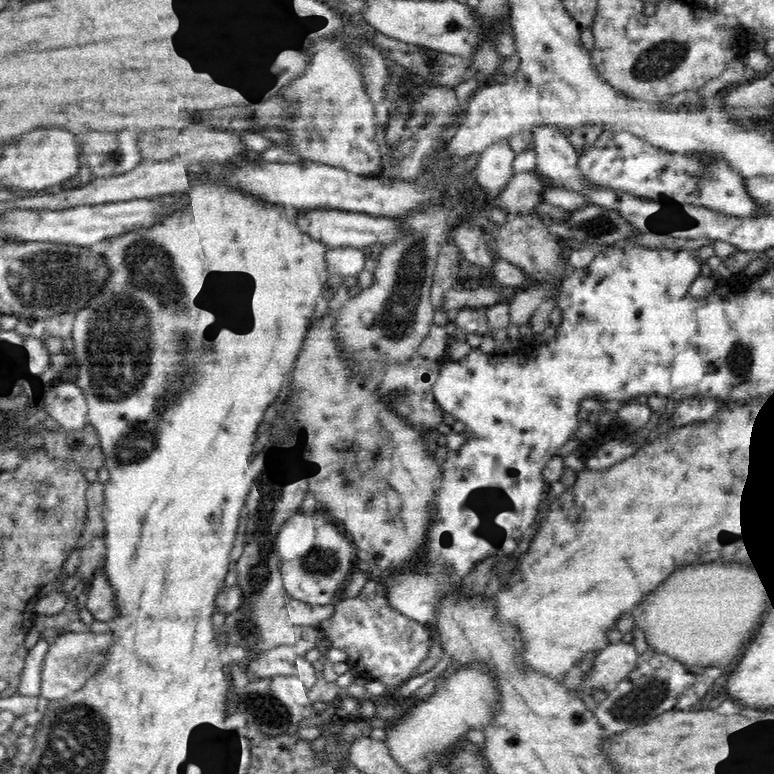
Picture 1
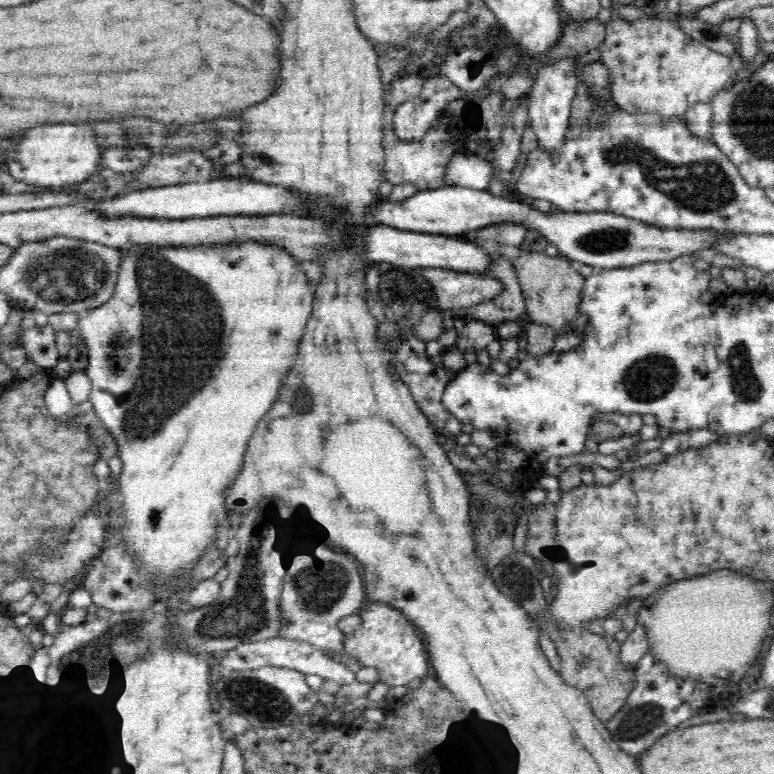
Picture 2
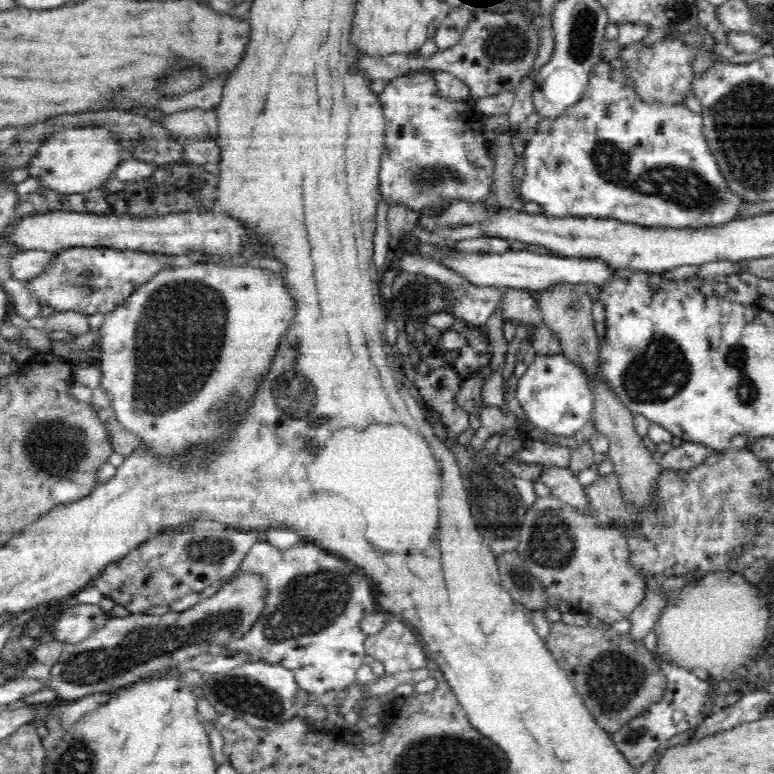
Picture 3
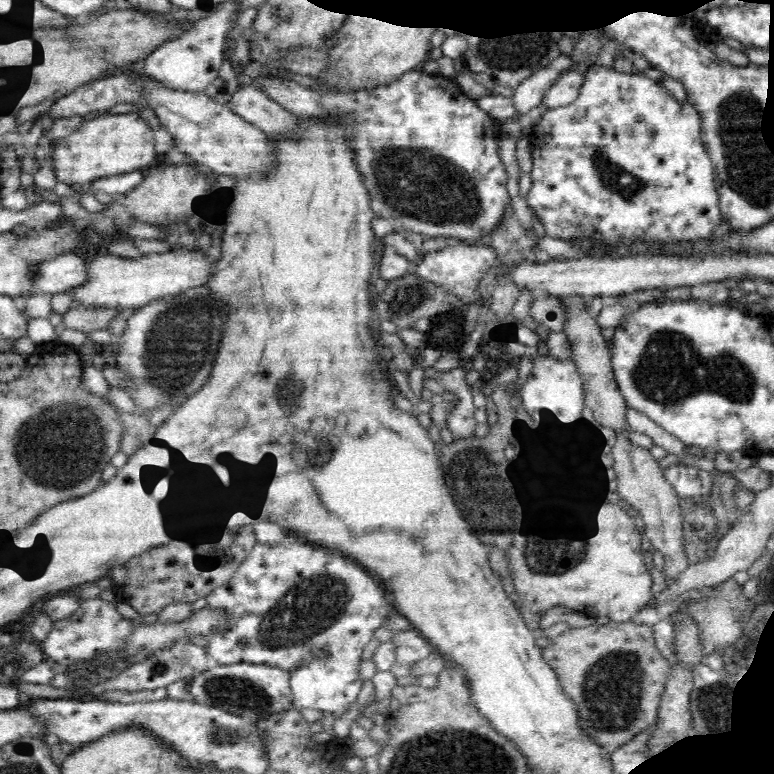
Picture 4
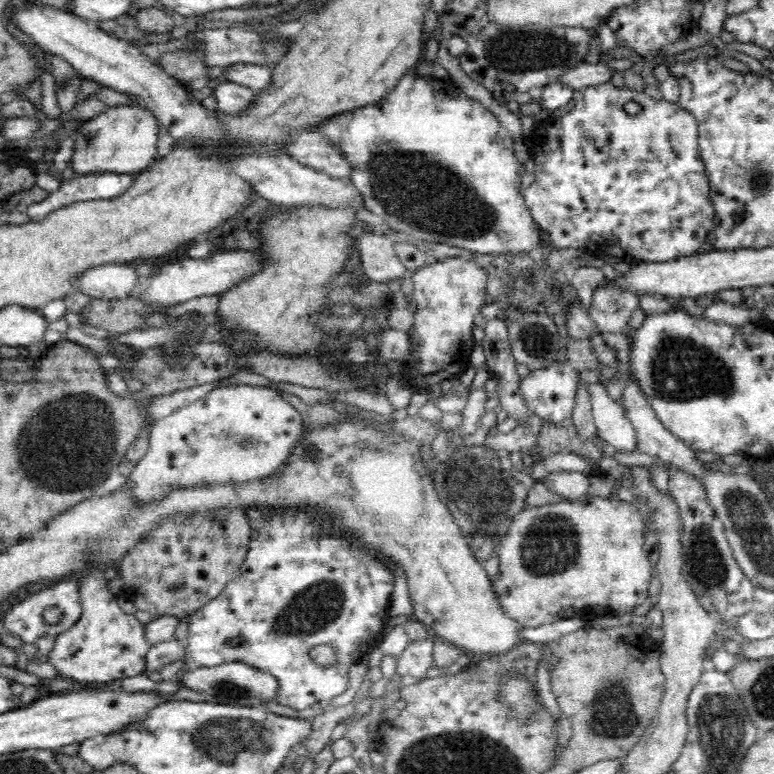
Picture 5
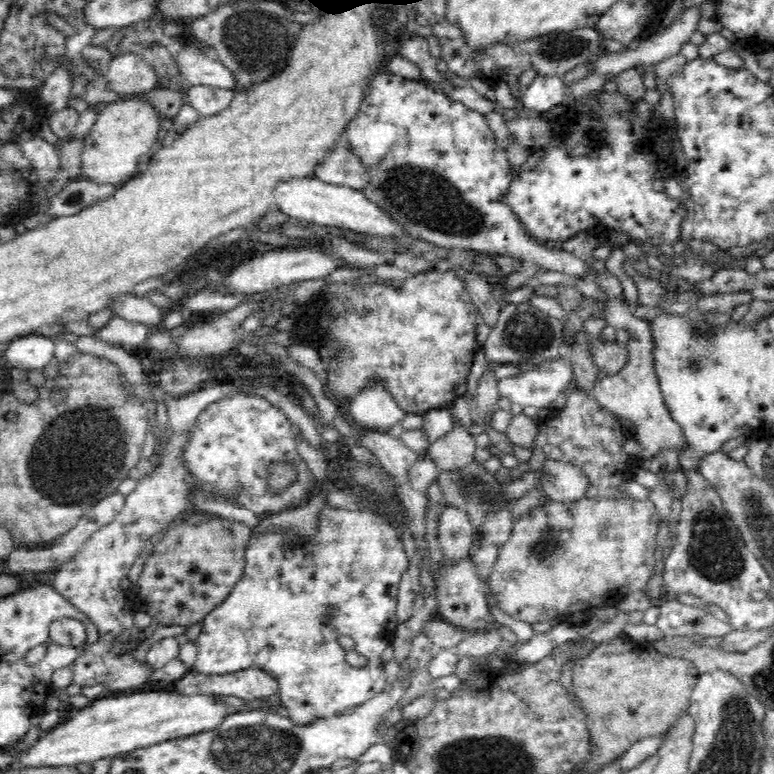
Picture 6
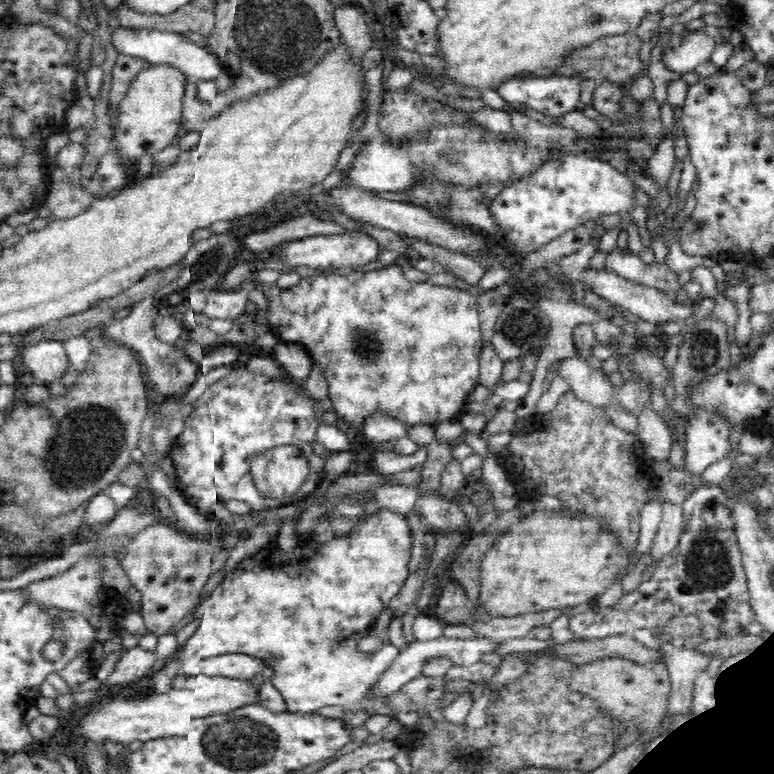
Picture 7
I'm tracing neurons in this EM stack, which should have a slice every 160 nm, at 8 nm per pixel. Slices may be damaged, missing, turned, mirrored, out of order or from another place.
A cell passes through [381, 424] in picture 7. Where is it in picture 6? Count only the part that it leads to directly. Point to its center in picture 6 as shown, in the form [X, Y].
[375, 409]

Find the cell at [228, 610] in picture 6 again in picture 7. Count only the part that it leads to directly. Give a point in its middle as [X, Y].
[306, 625]

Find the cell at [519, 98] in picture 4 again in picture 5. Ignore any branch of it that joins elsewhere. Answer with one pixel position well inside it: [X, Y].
[589, 74]

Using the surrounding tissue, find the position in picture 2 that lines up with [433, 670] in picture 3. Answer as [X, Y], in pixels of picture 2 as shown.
[433, 670]

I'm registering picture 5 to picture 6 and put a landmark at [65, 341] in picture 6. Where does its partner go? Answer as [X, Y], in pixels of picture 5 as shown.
[67, 326]

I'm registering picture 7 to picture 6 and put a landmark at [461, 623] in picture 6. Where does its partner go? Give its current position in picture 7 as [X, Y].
[451, 617]

